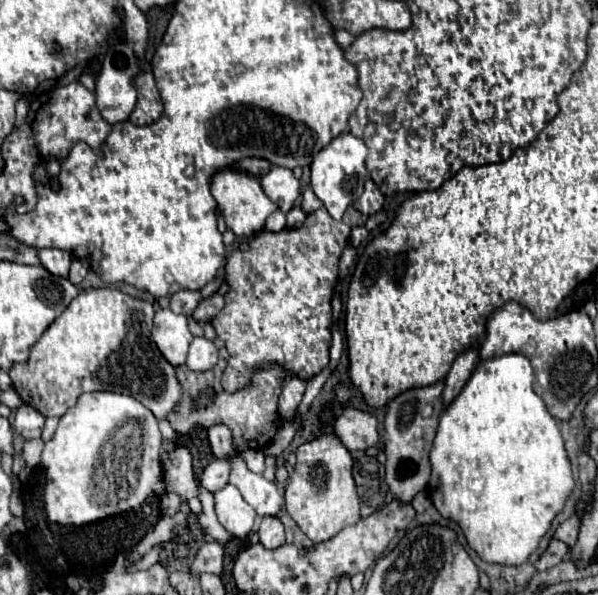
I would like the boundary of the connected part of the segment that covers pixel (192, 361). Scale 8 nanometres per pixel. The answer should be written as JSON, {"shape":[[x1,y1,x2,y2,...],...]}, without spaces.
{"shape":[[194,337,194,341,190,343,186,367,192,371,208,371,216,365,216,361,218,361,216,345,204,337]]}

